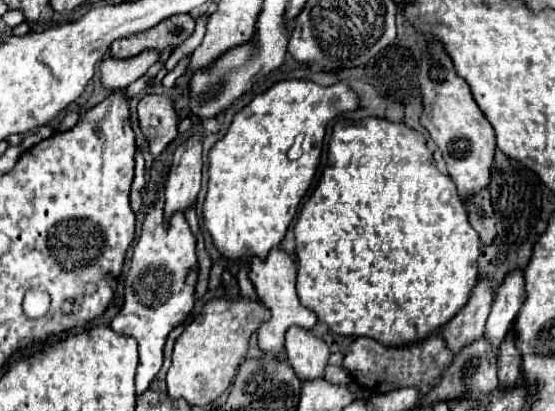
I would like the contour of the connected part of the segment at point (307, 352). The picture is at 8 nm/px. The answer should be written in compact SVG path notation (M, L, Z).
M290 327L284 347L286 347L288 363L302 381L318 379L324 375L330 349L326 341L318 337L312 329Z

